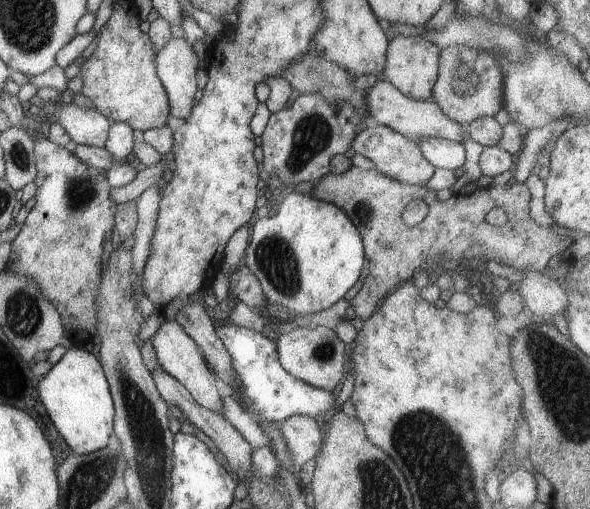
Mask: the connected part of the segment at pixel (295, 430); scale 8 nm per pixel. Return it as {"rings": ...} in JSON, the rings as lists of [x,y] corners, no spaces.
{"rings":[[[293,415],[281,422],[281,438],[291,456],[291,473],[297,476],[301,466],[314,459],[321,446],[323,427],[315,423],[315,418],[304,415]]]}

